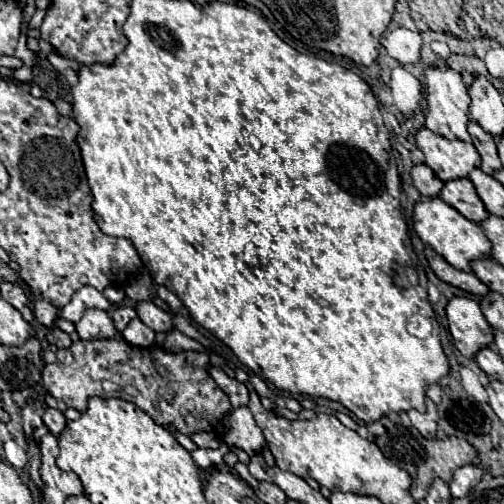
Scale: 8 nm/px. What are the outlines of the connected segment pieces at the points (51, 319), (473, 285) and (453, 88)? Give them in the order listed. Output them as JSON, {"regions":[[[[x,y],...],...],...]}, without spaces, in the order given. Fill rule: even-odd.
{"regions":[[[[37,301],[33,313],[35,313],[37,321],[39,321],[43,327],[53,327],[53,325],[55,325],[55,319],[59,317],[57,307],[51,305],[51,303],[47,303],[47,301]]],[[[431,247],[425,249],[425,257],[427,257],[431,269],[435,271],[435,275],[437,275],[441,281],[445,281],[445,283],[449,283],[449,285],[453,285],[453,287],[459,287],[459,289],[463,289],[463,291],[467,291],[467,293],[471,293],[471,295],[477,295],[477,297],[485,297],[485,295],[489,293],[487,285],[483,285],[483,283],[477,279],[475,273],[465,273],[465,271],[459,271],[459,269],[451,267],[451,265],[449,265],[441,255],[437,255]]],[[[431,67],[425,71],[425,93],[427,93],[427,121],[425,127],[431,129],[437,135],[449,137],[449,139],[461,139],[471,141],[471,135],[467,133],[469,123],[469,93],[461,79],[461,73],[453,71],[451,67]]]]}

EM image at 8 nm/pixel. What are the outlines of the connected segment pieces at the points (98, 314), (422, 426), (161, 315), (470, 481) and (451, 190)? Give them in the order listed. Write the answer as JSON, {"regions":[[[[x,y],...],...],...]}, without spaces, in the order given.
{"regions":[[[[87,309],[75,327],[83,341],[111,339],[117,335],[117,329],[115,329],[111,317],[101,309]]],[[[433,405],[429,407],[427,413],[420,413],[416,409],[410,409],[407,412],[411,425],[415,427],[425,438],[435,438],[437,419],[435,419],[435,409]]],[[[153,301],[139,303],[137,305],[137,315],[147,327],[151,327],[157,333],[167,333],[167,331],[173,329],[171,315],[167,311],[163,311],[161,307],[157,307]]],[[[477,465],[459,467],[453,475],[453,481],[449,483],[451,495],[453,497],[465,497],[481,481],[481,477],[483,477],[483,469]]],[[[469,179],[447,181],[443,185],[443,191],[439,197],[473,223],[483,223],[489,217],[483,201],[479,199],[479,195]]]]}

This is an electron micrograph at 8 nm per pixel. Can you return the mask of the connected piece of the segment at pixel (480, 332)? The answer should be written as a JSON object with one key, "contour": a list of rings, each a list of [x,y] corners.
{"contour":[[[453,297],[447,305],[447,319],[455,347],[467,359],[473,359],[479,349],[493,345],[493,327],[483,317],[475,299]]]}

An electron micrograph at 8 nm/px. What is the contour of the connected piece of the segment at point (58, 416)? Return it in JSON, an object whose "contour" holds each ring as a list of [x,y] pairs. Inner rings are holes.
{"contour":[[[47,407],[45,413],[43,413],[43,423],[49,427],[49,431],[51,431],[53,435],[59,435],[59,433],[63,431],[67,419],[65,419],[65,415],[63,415],[59,409]]]}

